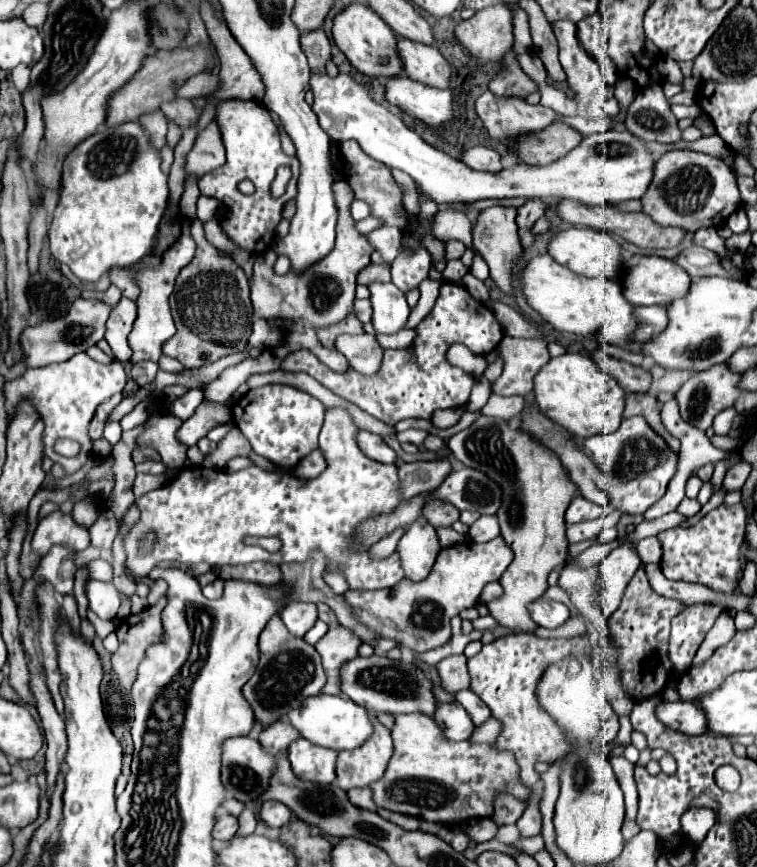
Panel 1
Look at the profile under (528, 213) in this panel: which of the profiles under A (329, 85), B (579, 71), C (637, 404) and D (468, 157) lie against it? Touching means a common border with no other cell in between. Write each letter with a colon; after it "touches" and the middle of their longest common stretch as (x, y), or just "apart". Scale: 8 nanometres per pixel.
A: touches (538, 197)
B: apart
C: apart
D: apart

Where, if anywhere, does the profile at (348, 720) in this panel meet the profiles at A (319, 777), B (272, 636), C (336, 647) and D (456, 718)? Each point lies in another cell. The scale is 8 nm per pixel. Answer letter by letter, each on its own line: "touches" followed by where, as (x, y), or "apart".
A: touches (318, 745)
B: touches (302, 701)
C: apart
D: apart

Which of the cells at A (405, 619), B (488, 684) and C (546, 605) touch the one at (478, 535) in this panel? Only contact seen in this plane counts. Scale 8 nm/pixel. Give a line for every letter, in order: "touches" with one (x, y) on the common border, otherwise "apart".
A: touches (483, 542)
B: apart
C: apart

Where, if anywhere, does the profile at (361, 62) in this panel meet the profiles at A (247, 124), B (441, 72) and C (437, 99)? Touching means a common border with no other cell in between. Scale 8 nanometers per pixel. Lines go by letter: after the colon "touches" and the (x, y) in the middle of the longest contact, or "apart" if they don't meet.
A: apart
B: touches (399, 55)
C: touches (392, 76)

